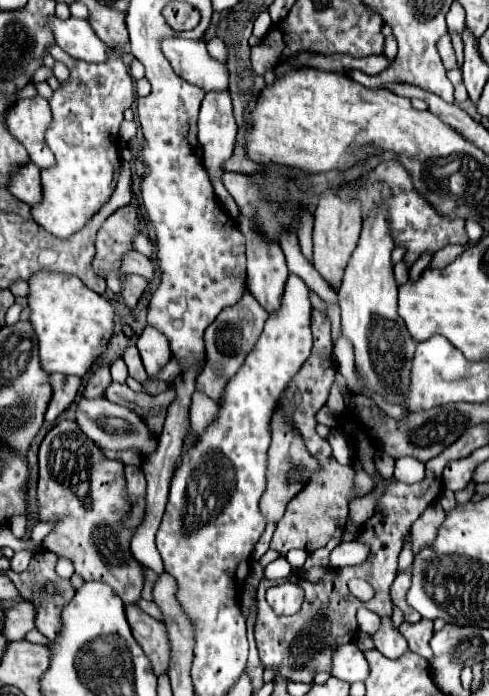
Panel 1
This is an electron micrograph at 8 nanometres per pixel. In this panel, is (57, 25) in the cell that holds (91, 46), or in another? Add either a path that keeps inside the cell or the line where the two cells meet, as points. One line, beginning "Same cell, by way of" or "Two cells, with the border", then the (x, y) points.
Same cell, by way of (81, 41)

